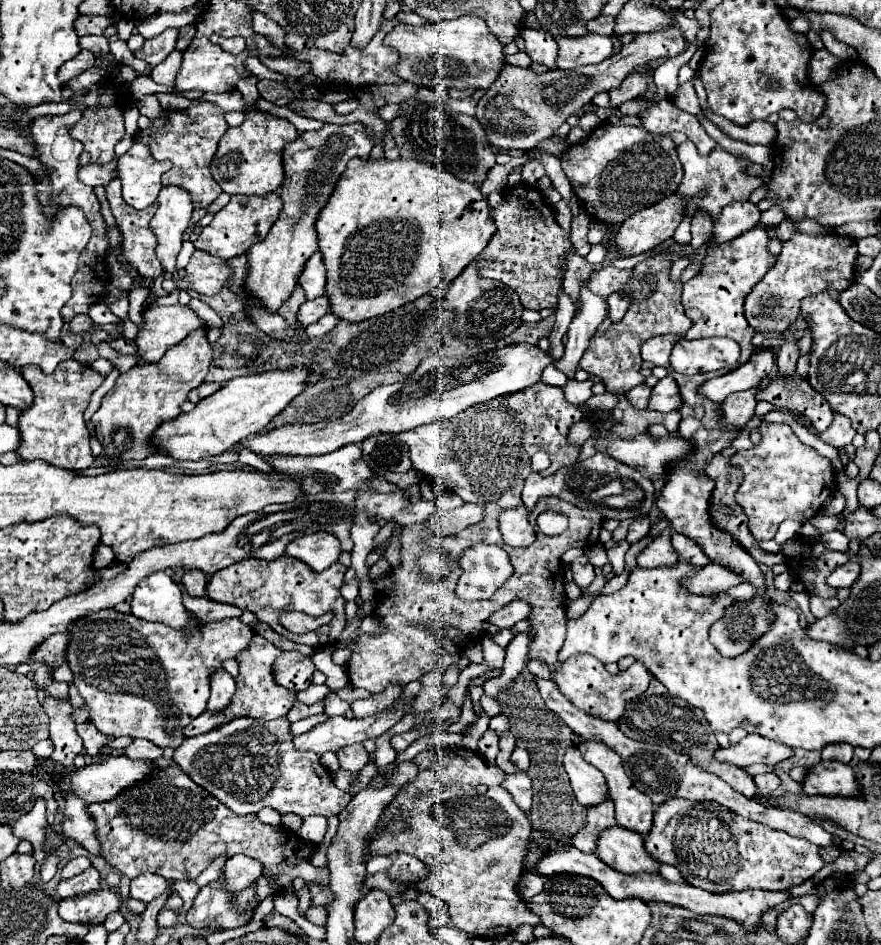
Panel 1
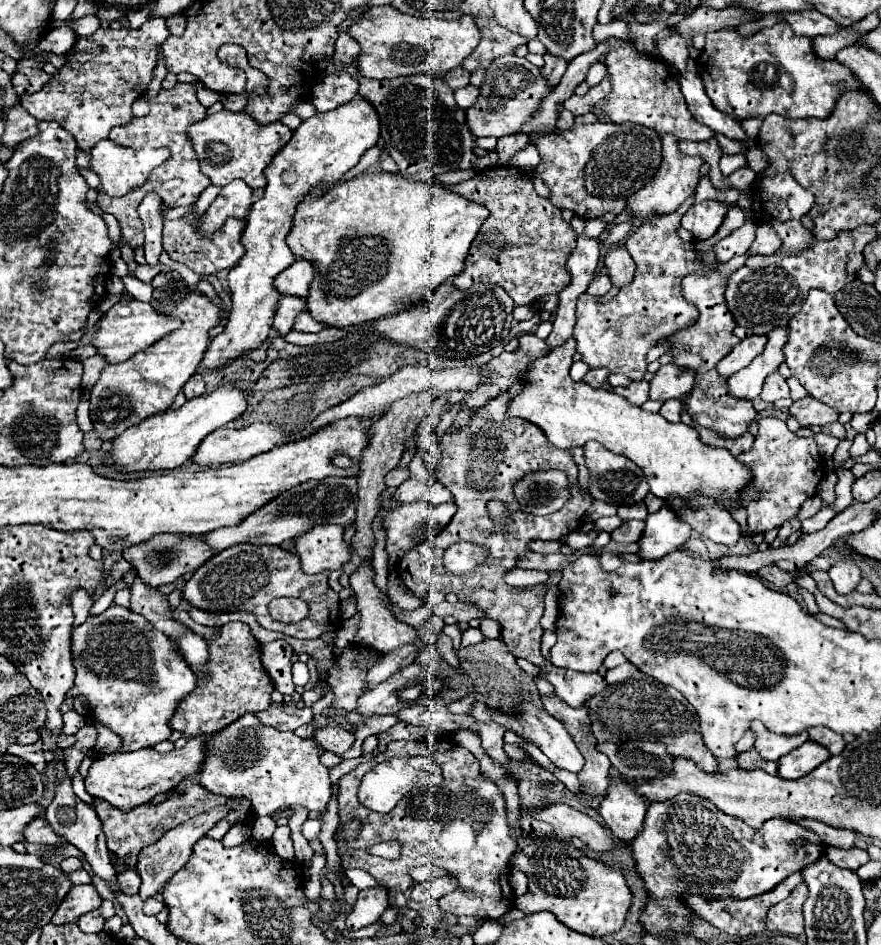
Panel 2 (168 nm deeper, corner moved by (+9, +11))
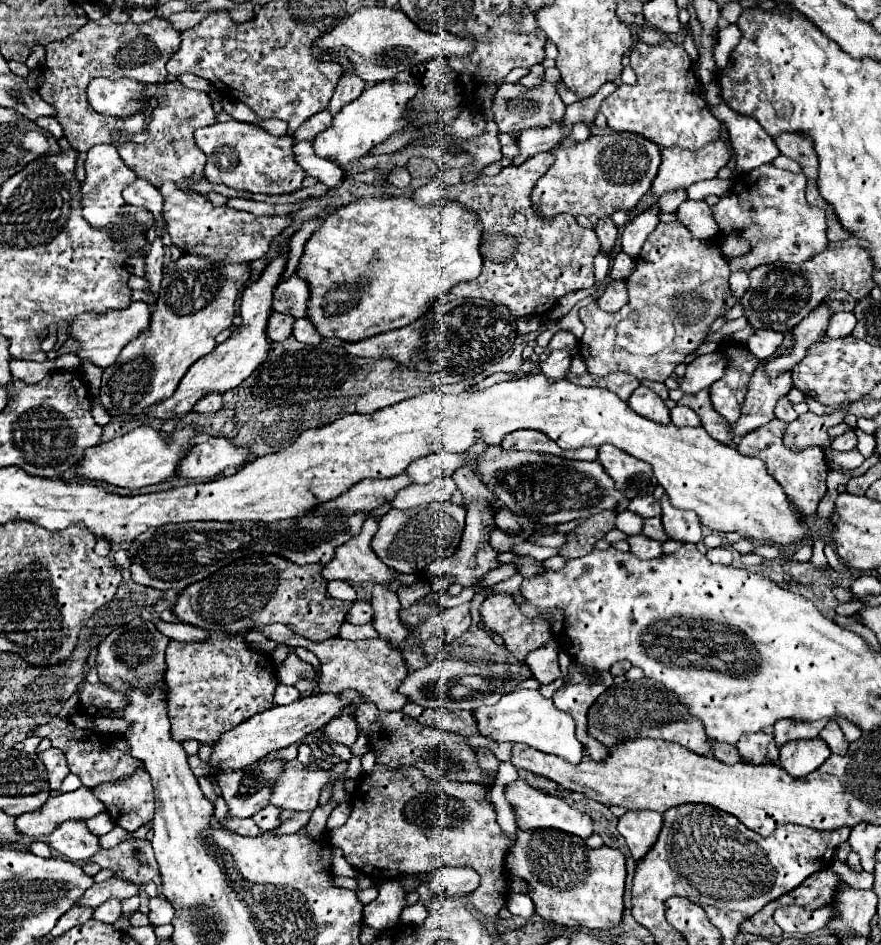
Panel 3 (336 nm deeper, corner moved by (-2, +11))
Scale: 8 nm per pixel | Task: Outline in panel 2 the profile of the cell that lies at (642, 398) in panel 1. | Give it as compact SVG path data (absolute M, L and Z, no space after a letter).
M645 379L631 381L627 387L615 387L613 391L633 405L643 405L649 399L649 383Z

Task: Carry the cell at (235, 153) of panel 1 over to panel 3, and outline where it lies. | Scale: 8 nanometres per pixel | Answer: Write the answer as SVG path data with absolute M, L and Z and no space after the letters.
M230 119L226 123L202 127L194 133L194 137L196 145L206 153L204 179L210 183L266 195L286 195L302 189L306 173L292 157L294 139L290 135L274 137L258 125Z

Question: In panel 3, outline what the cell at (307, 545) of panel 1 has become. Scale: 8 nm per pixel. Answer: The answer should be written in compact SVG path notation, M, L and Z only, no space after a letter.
M368 517L360 535L352 537L348 543L336 549L334 559L324 567L322 575L326 579L342 579L352 583L370 581L374 585L390 585L390 589L396 593L402 587L402 583L398 581L398 573L386 567L370 549L376 525L378 523L372 517Z

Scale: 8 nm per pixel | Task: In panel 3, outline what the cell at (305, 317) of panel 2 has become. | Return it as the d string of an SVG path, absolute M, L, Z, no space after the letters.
M306 317L294 321L292 337L298 337L300 343L306 343L306 345L318 345L322 341L322 337L318 335L318 331L314 329L314 325Z

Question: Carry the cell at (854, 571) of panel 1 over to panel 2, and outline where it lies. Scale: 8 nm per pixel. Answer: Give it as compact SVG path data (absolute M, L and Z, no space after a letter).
M843 557L843 559L835 561L835 565L827 573L835 585L835 591L841 595L855 591L857 583L861 579L861 571L859 571L855 559L851 559L851 557Z

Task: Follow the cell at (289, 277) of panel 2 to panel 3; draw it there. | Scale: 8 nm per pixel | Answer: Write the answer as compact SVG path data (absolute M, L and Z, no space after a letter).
M296 273L288 279L276 285L274 289L274 301L272 309L278 313L292 315L294 319L306 317L308 309L308 287L306 281L300 279Z

